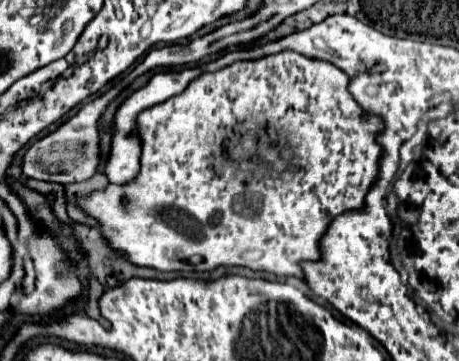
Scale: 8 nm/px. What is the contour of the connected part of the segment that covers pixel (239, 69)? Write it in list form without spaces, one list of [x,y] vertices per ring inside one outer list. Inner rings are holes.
[[[283,50],[283,52],[281,52],[281,54],[273,54],[273,56],[267,56],[267,58],[261,58],[261,60],[259,60],[259,62],[235,62],[235,64],[233,64],[233,66],[227,66],[227,68],[225,68],[225,70],[217,70],[217,72],[213,72],[213,74],[201,74],[201,76],[199,76],[199,78],[197,78],[197,80],[193,80],[193,82],[191,82],[191,84],[189,84],[189,88],[187,88],[187,90],[185,90],[185,92],[183,92],[183,94],[179,94],[179,96],[173,96],[173,98],[169,98],[169,100],[167,100],[167,102],[163,102],[163,104],[157,104],[157,106],[153,106],[153,108],[149,108],[149,110],[145,110],[145,112],[143,112],[143,114],[139,114],[139,120],[137,120],[137,122],[139,122],[139,134],[141,134],[141,140],[143,140],[143,154],[141,154],[141,172],[139,172],[139,176],[137,176],[137,178],[135,178],[135,180],[133,180],[133,182],[129,182],[129,184],[125,184],[125,186],[107,186],[107,188],[105,188],[105,190],[103,190],[103,192],[93,192],[93,194],[91,194],[91,196],[89,196],[89,198],[81,198],[81,200],[79,200],[79,204],[81,204],[81,208],[83,208],[83,210],[85,210],[85,212],[89,212],[89,214],[91,214],[91,216],[93,216],[93,218],[97,218],[97,220],[99,220],[99,222],[101,222],[101,232],[103,232],[103,236],[105,236],[105,238],[107,238],[107,242],[109,242],[109,244],[111,244],[111,246],[113,246],[113,248],[115,248],[115,250],[121,250],[121,252],[125,252],[125,256],[127,256],[127,258],[129,258],[129,262],[133,262],[133,264],[139,264],[139,266],[149,266],[149,268],[155,268],[155,270],[163,270],[163,272],[177,272],[177,270],[179,270],[179,272],[185,272],[185,270],[199,270],[199,272],[205,272],[205,270],[213,270],[213,268],[217,268],[217,266],[247,266],[247,268],[251,268],[251,270],[267,270],[267,272],[273,272],[273,274],[277,274],[277,276],[297,276],[297,278],[303,278],[303,272],[301,272],[301,266],[299,266],[299,262],[301,262],[301,260],[317,260],[317,258],[319,258],[319,238],[321,238],[321,236],[323,236],[323,234],[325,234],[325,230],[327,230],[327,226],[329,226],[329,222],[331,222],[331,220],[333,220],[333,218],[335,218],[335,216],[339,216],[339,214],[343,214],[343,212],[345,212],[345,210],[351,210],[351,208],[361,208],[361,204],[363,204],[363,198],[365,198],[365,194],[367,194],[367,190],[369,190],[369,184],[371,184],[371,182],[373,182],[373,180],[375,180],[375,176],[377,176],[377,168],[379,168],[379,164],[377,164],[377,162],[379,162],[379,156],[381,156],[381,146],[379,146],[379,144],[377,144],[377,140],[375,140],[375,136],[377,136],[377,132],[379,132],[379,130],[381,130],[381,128],[383,128],[383,124],[381,124],[381,120],[379,120],[379,118],[363,118],[363,116],[361,116],[361,108],[359,108],[359,106],[357,106],[357,102],[355,102],[355,100],[353,100],[353,96],[351,96],[351,94],[349,94],[349,90],[347,90],[347,74],[345,74],[345,72],[343,72],[343,70],[339,70],[339,68],[337,68],[337,66],[333,66],[333,64],[329,64],[329,62],[321,62],[321,60],[311,60],[311,58],[305,58],[305,56],[303,56],[303,54],[297,54],[297,52],[291,52],[291,50]],[[249,120],[257,120],[257,122],[259,122],[259,124],[263,124],[263,125],[262,125],[262,128],[261,128],[261,130],[259,130],[259,132],[248,132],[248,133],[247,133],[247,134],[246,134],[246,138],[245,138],[245,137],[244,137],[244,139],[246,139],[246,148],[245,148],[245,144],[244,144],[244,142],[243,142],[243,144],[242,144],[242,145],[241,145],[241,146],[240,146],[240,145],[239,145],[239,146],[238,146],[238,147],[237,147],[237,146],[236,146],[236,147],[235,147],[235,151],[234,151],[234,152],[232,152],[232,153],[231,153],[231,151],[232,151],[232,150],[233,150],[233,148],[234,148],[234,145],[235,145],[235,144],[236,144],[236,143],[237,143],[237,142],[238,142],[238,141],[239,141],[239,140],[240,140],[240,138],[241,138],[241,135],[239,135],[239,132],[243,132],[243,124],[245,124],[245,122],[249,122]],[[254,136],[255,136],[255,140],[254,140],[254,143],[255,143],[255,148],[256,148],[256,151],[258,151],[258,152],[259,152],[259,153],[260,153],[260,154],[263,154],[263,153],[264,153],[264,152],[265,152],[265,151],[268,151],[268,150],[272,150],[272,147],[271,147],[271,140],[273,140],[273,138],[281,138],[281,140],[283,140],[283,143],[282,143],[282,144],[281,144],[281,146],[280,146],[280,150],[279,150],[279,152],[278,152],[278,150],[276,150],[276,156],[275,156],[275,157],[274,157],[274,160],[273,160],[273,161],[267,161],[267,158],[266,158],[266,157],[263,157],[263,155],[259,155],[259,153],[256,153],[256,154],[252,154],[252,153],[250,153],[250,154],[248,154],[248,152],[249,152],[249,150],[250,150],[250,149],[251,149],[251,141],[252,141],[252,140],[253,140],[253,138],[254,138]],[[123,196],[127,196],[127,198],[129,198],[129,206],[121,206],[121,198],[123,198]]]

